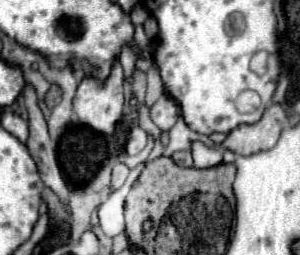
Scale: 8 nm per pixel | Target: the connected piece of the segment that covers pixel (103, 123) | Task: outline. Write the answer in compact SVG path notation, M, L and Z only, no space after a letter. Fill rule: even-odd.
M118 59L112 63L112 71L104 83L100 83L100 79L92 79L92 75L82 77L74 97L74 109L84 125L104 135L114 133L116 123L124 113L122 81L124 71Z

